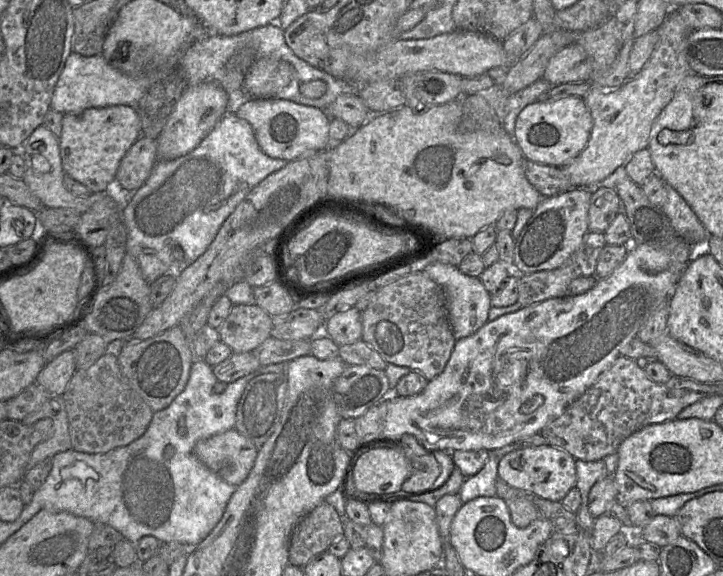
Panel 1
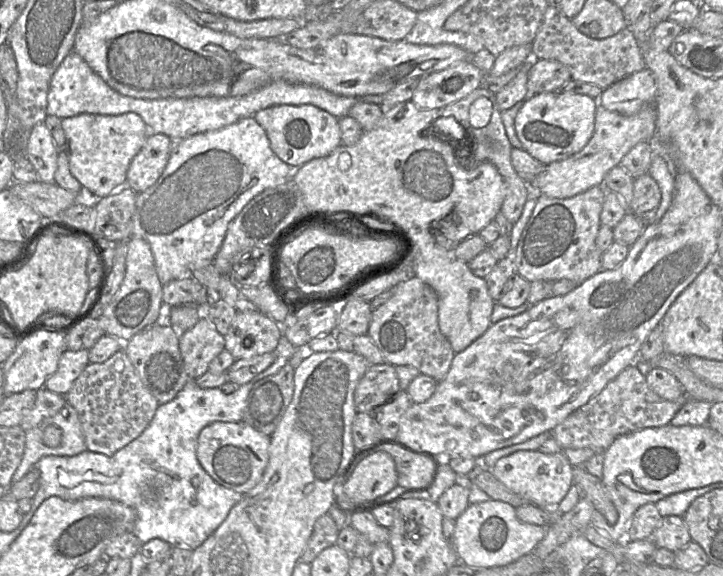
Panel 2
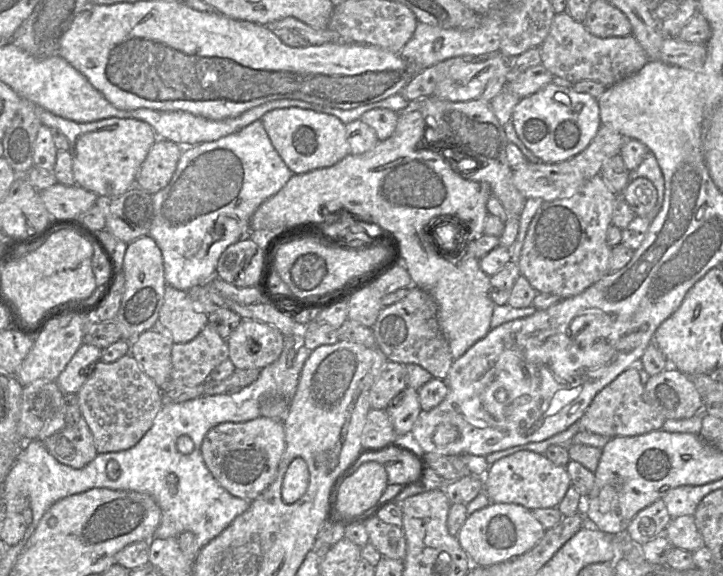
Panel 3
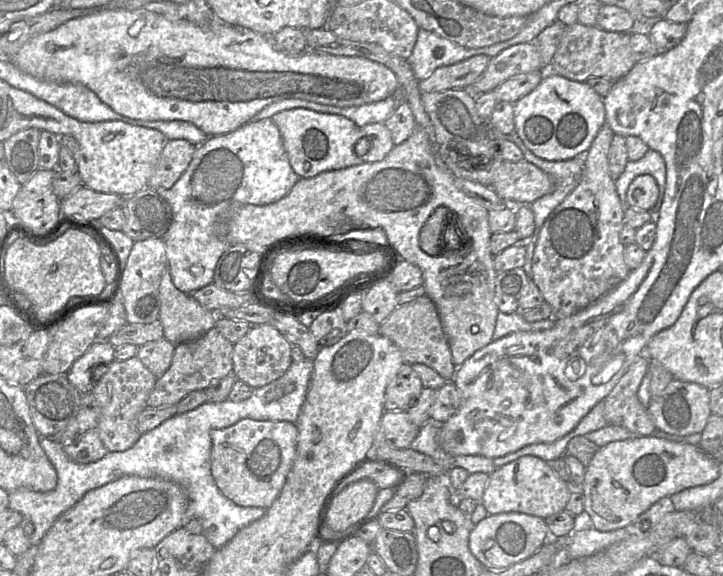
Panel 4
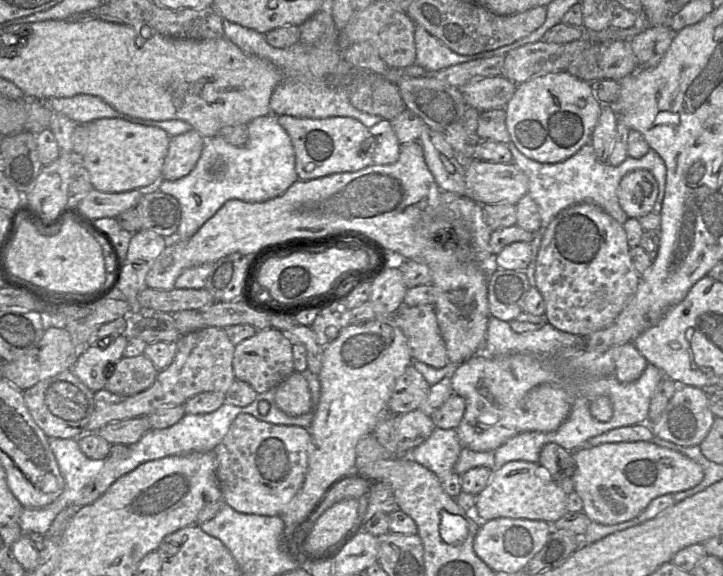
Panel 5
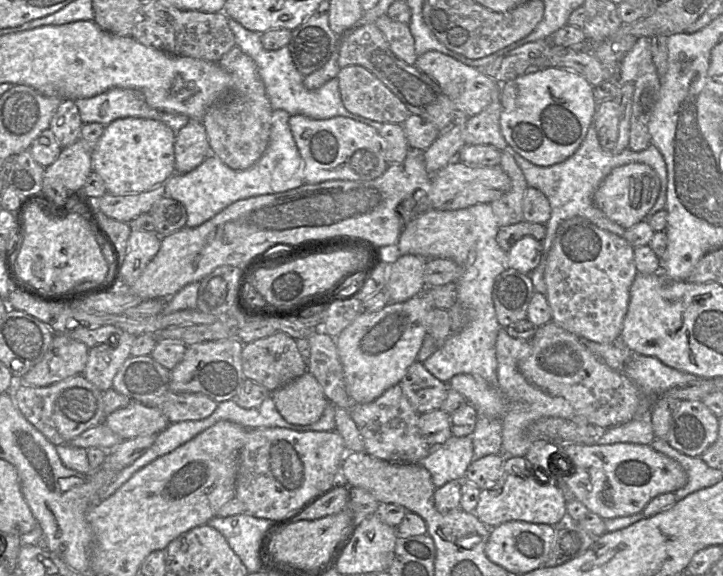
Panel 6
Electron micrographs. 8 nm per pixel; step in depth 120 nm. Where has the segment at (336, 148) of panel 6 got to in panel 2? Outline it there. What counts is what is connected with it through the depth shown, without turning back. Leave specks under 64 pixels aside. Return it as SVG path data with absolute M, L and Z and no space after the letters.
M312 105L271 106L252 117L265 130L272 151L293 169L329 155L342 144L339 119Z

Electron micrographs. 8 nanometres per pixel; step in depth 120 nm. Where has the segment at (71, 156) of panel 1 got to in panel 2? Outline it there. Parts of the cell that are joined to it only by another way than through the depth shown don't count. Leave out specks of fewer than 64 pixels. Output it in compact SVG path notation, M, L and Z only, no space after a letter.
M80 114L62 119L64 150L71 174L81 183L90 200L110 195L126 184L127 170L148 137L148 126L137 114Z

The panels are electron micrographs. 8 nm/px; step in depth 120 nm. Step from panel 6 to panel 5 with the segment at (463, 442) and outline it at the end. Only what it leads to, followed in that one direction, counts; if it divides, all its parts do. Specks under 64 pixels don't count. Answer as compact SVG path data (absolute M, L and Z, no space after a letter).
M436 427L426 441L410 451L410 458L443 480L454 471L461 450L462 445L455 429Z

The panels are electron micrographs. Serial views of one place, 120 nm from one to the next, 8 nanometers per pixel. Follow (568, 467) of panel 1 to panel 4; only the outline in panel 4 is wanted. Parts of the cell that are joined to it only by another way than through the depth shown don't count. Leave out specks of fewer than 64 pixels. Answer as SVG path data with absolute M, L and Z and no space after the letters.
M525 455L496 468L489 474L489 481L480 502L488 514L519 512L543 519L565 510L571 493L571 484L562 480L543 459Z

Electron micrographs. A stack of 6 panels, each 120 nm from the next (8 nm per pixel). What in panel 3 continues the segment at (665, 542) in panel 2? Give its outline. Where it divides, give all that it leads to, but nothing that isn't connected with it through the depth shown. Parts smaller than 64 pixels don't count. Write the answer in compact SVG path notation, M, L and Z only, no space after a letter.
M693 515L672 518L664 531L664 535L674 548L680 548L691 553L705 545Z

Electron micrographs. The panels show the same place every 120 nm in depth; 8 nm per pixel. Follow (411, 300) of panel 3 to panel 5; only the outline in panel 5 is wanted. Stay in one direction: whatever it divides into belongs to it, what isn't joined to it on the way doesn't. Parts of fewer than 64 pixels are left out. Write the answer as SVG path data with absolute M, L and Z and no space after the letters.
M427 304L427 305L421 305L421 306L415 306L415 307L406 307L406 306L403 305L391 318L381 318L381 319L392 320L394 325L397 326L398 328L400 328L403 331L404 335L406 336L406 338L408 340L408 345L409 345L411 356L412 356L413 360L421 361L421 362L423 362L427 365L430 365L433 368L443 368L445 365L447 365L447 363L450 362L449 359L448 359L448 355L447 355L446 345L445 345L445 342L442 338L440 328L439 328L439 325L438 325L434 305Z

